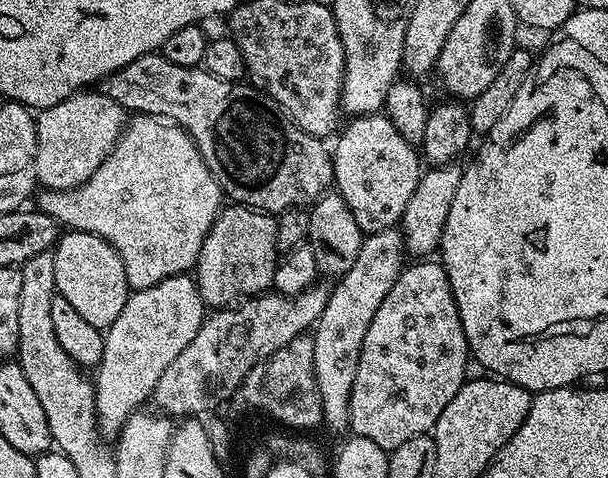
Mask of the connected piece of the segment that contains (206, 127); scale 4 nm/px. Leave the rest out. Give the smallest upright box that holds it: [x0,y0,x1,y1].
[99,52,334,216]

